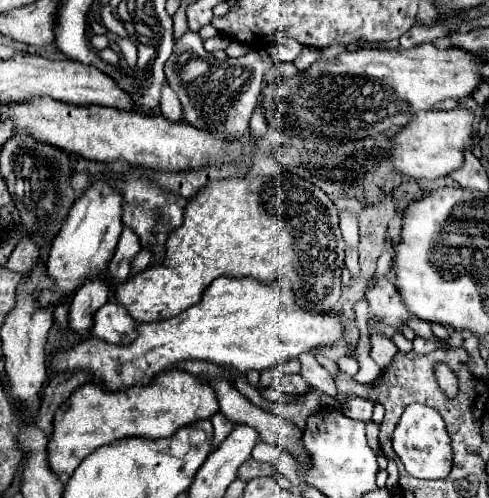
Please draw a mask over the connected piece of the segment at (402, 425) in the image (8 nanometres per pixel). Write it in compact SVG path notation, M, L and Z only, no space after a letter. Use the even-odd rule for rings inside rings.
M412 403L400 417L394 431L394 451L406 471L416 479L446 479L452 471L452 445L440 413L428 405Z

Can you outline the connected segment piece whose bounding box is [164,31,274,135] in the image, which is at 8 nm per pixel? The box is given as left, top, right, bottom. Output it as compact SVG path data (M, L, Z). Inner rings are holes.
M188 31L182 39L176 41L174 53L164 69L170 87L180 97L184 119L188 119L188 123L196 123L198 127L212 127L212 131L220 131L220 135L240 135L240 131L248 131L250 115L256 109L260 97L262 77L272 65L274 61L264 49L254 49L238 59L216 61L202 47L200 35Z

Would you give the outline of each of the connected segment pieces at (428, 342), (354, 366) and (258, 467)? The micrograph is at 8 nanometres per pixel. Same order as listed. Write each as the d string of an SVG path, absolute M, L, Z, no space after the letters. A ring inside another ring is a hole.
M422 337L414 339L414 353L418 353L418 355L432 353L436 347L438 347L438 343L432 341L432 339L422 339Z
M344 355L338 359L338 365L342 371L346 371L348 375L356 375L358 373L358 361L352 355Z
M250 459L248 463L244 463L242 467L240 467L240 471L238 471L238 477L242 477L242 479L252 479L252 477L262 477L262 475L272 475L276 469L272 467L272 465L268 465L268 463L258 463L258 461L254 461L254 459Z

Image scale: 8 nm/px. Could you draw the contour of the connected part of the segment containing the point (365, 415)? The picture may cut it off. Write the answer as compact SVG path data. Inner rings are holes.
M352 397L344 403L344 415L348 415L350 419L356 421L370 421L372 419L372 401L370 399L362 399L362 397Z

